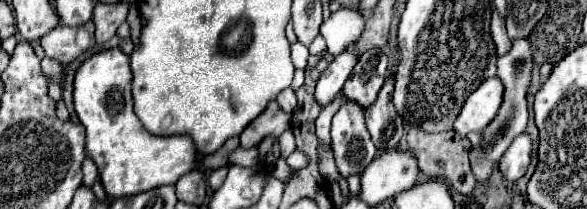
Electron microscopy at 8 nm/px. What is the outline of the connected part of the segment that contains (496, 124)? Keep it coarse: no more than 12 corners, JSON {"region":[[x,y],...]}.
{"region":[[525,38],[499,56],[505,86],[497,118],[471,148],[479,182],[527,126],[531,50]]}

